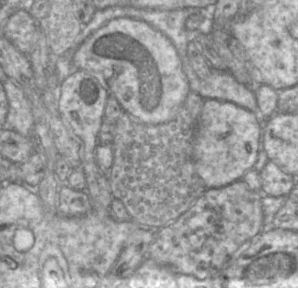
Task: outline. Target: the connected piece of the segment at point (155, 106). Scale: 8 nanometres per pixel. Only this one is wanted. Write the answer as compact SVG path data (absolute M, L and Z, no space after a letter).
M116 18L93 32L76 50L73 65L97 75L124 112L150 125L171 120L191 91L172 41L139 19Z

